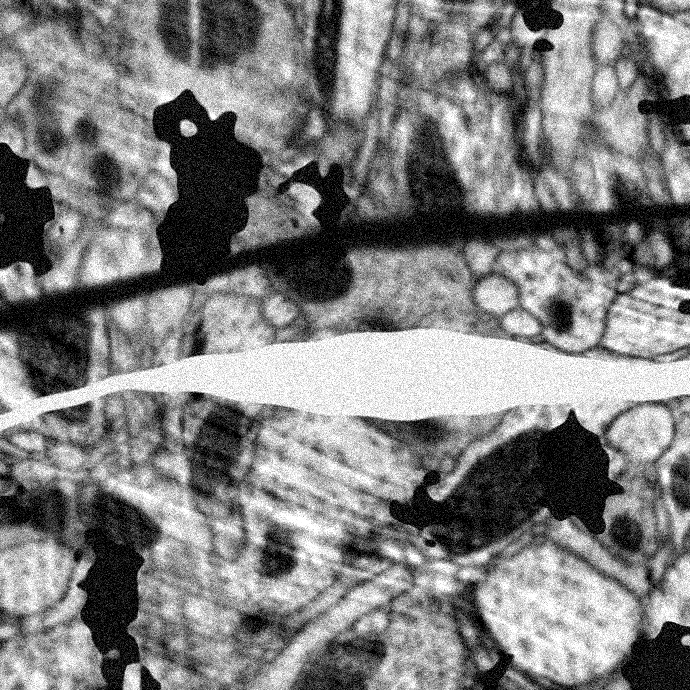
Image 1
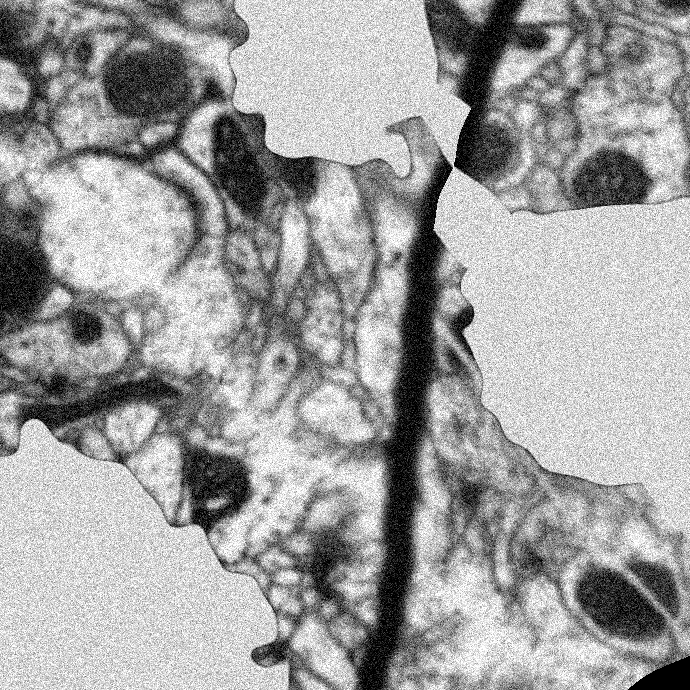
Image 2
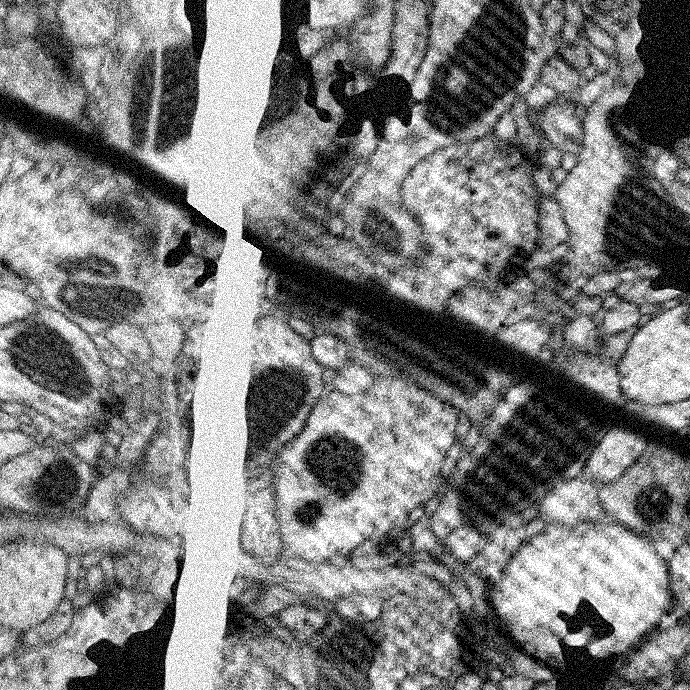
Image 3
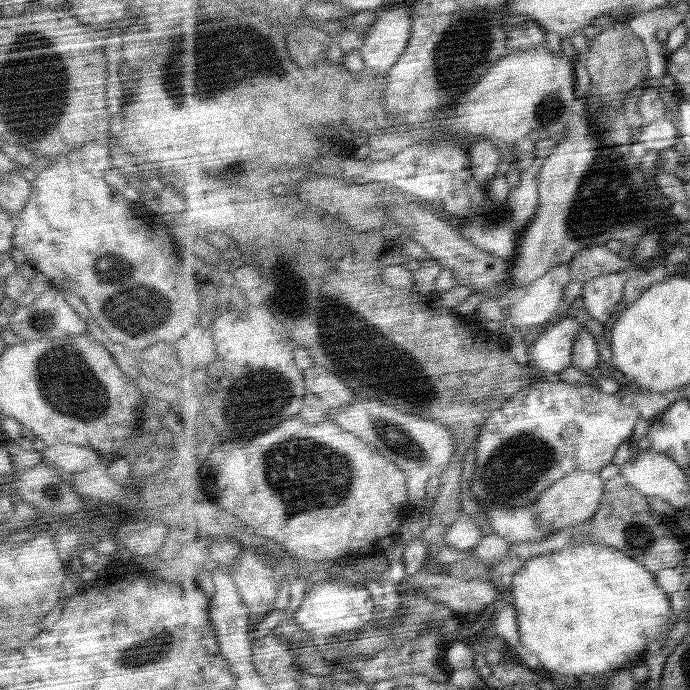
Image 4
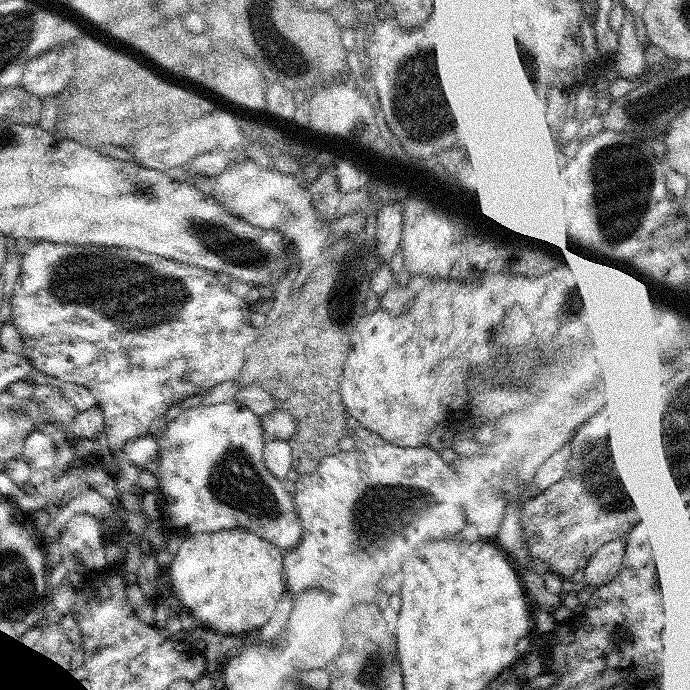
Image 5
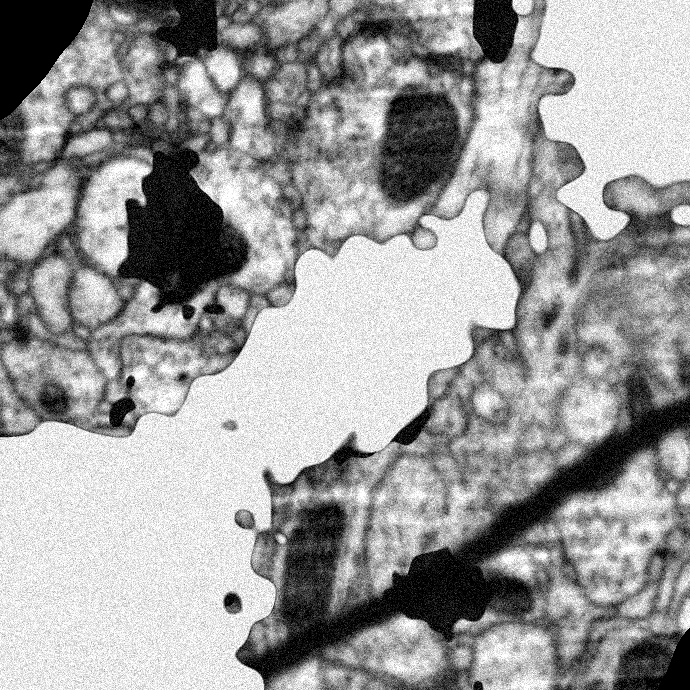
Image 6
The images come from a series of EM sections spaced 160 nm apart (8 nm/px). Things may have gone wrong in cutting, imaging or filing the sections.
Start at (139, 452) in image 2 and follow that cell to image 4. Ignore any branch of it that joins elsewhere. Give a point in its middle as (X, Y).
(675, 336)

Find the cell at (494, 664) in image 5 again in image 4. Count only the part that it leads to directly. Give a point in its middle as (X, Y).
(592, 610)

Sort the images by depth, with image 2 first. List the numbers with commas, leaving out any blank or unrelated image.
2, 6, 5, 1, 3, 4

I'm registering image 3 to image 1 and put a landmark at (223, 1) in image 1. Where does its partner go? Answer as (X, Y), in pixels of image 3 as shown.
(185, 58)

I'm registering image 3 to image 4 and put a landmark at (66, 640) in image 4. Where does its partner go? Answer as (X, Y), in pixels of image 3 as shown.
(70, 651)

